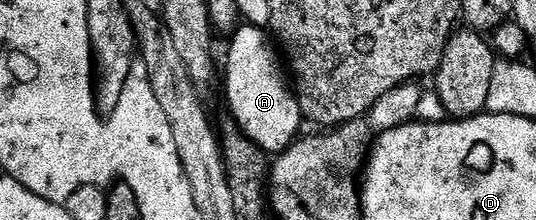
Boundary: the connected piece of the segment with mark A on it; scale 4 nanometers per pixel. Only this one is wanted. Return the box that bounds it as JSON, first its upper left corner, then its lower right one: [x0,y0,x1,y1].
[225,26,303,153]

